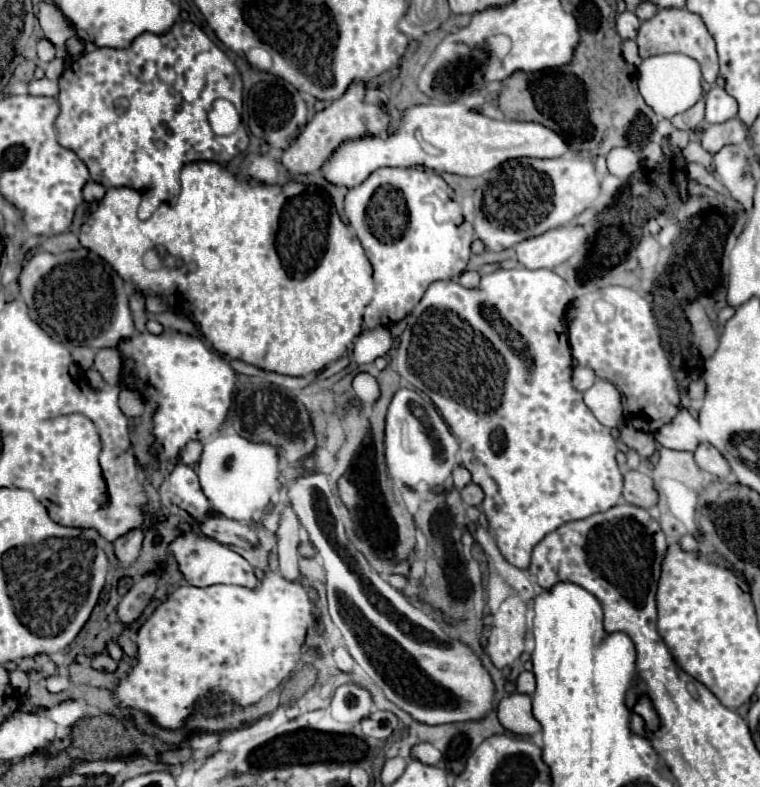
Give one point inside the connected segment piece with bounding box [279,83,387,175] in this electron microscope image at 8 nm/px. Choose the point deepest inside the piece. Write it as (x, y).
(350, 117)

